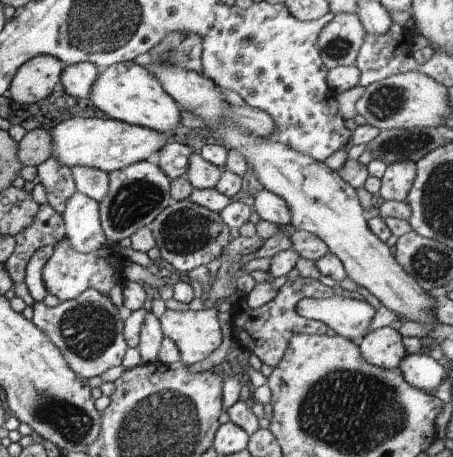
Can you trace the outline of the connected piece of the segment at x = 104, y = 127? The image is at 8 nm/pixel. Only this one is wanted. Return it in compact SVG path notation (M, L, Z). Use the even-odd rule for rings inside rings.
M70 117L59 123L54 129L53 157L60 158L66 165L96 168L106 173L127 168L136 162L144 162L157 157L168 143L171 135L139 125L130 125L125 121L100 118Z

